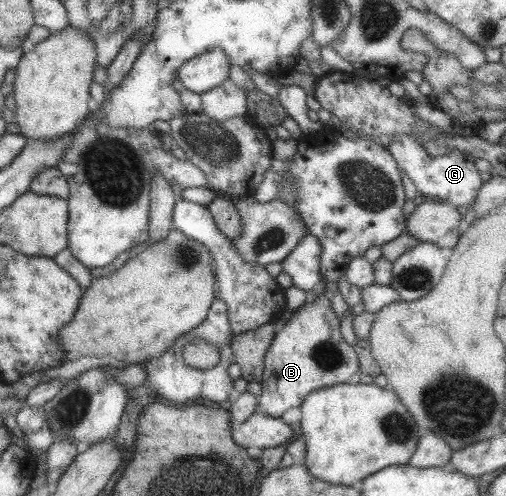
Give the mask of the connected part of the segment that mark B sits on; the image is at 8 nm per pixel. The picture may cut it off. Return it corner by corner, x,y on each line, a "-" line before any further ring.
318,294
318,298
315,299
311,297
307,304
291,311
288,320
281,330
273,336
263,360
263,376
260,382
261,395
258,397
257,411
273,418
280,418
281,414
289,408
301,405
308,392
353,381
355,380
353,374
359,374
355,348
347,344
341,337
340,319
331,309
331,303
324,294

